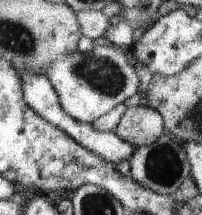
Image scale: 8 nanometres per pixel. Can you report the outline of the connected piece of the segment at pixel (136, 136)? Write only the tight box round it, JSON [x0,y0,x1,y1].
[114,105,168,148]

